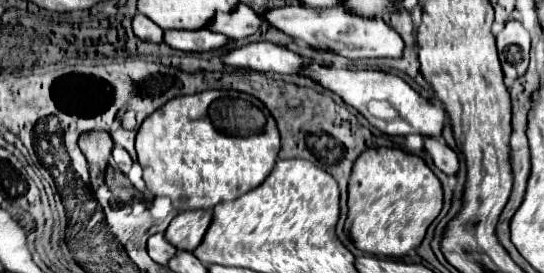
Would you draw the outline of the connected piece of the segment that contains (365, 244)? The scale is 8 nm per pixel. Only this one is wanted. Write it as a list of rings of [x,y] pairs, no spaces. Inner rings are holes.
[[[370,148],[360,154],[360,158],[352,166],[352,176],[348,184],[348,200],[350,200],[350,212],[356,212],[352,220],[352,240],[358,250],[370,252],[370,254],[382,254],[382,256],[404,256],[408,250],[416,248],[432,220],[442,210],[442,186],[436,174],[426,166],[426,162],[420,156],[408,154],[400,148]]]

